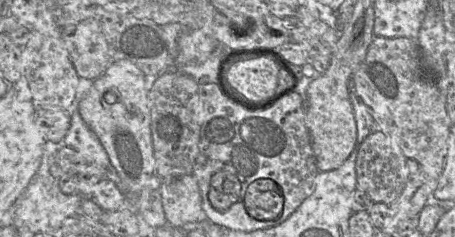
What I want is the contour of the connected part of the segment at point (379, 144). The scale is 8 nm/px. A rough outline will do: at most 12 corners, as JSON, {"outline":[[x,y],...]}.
{"outline":[[383,132],[356,157],[357,188],[390,205],[409,178],[407,158]]}

